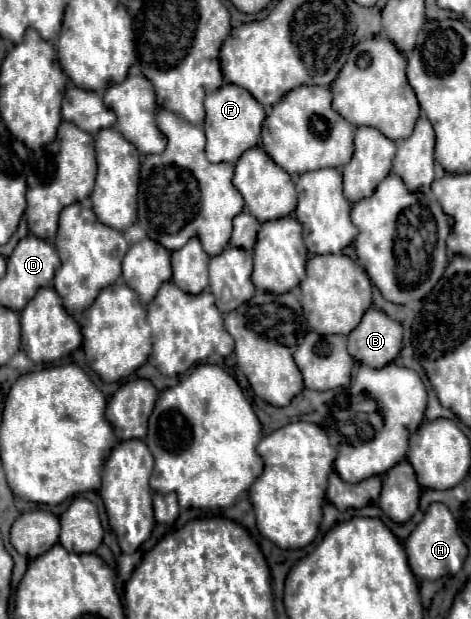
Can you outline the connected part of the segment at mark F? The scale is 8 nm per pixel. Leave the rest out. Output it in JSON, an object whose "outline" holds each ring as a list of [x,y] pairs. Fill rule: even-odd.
{"outline":[[[224,84],[222,88],[206,94],[204,108],[206,108],[204,132],[206,132],[206,140],[208,140],[206,156],[210,162],[234,164],[242,156],[242,152],[246,152],[258,144],[260,128],[266,118],[266,112],[248,90],[244,90],[236,84]]]}

